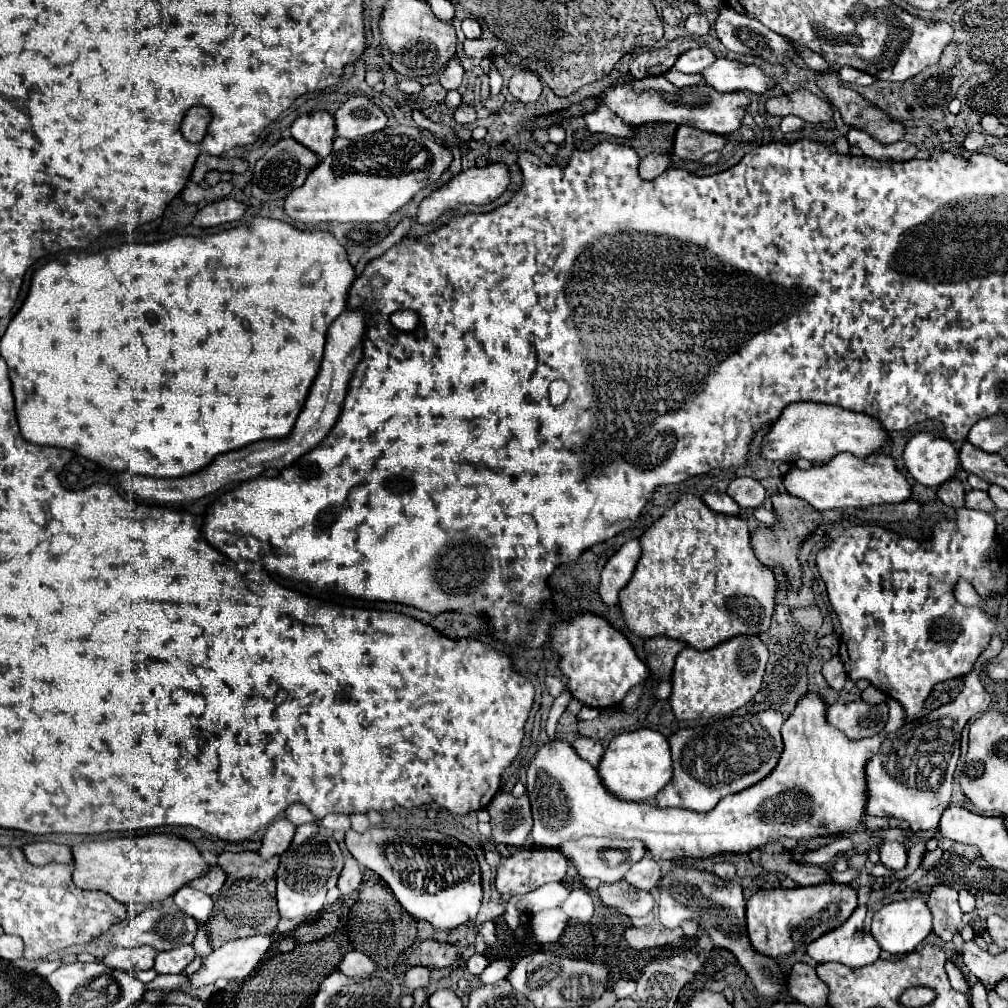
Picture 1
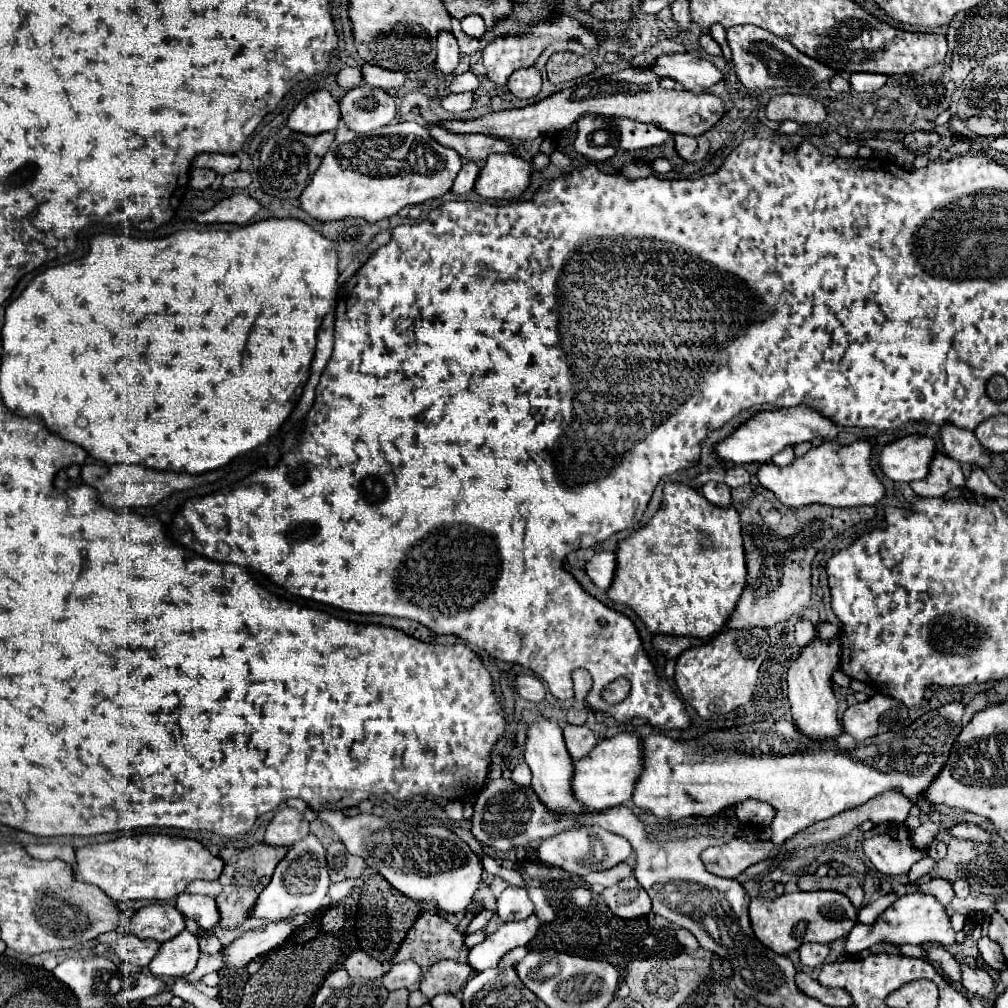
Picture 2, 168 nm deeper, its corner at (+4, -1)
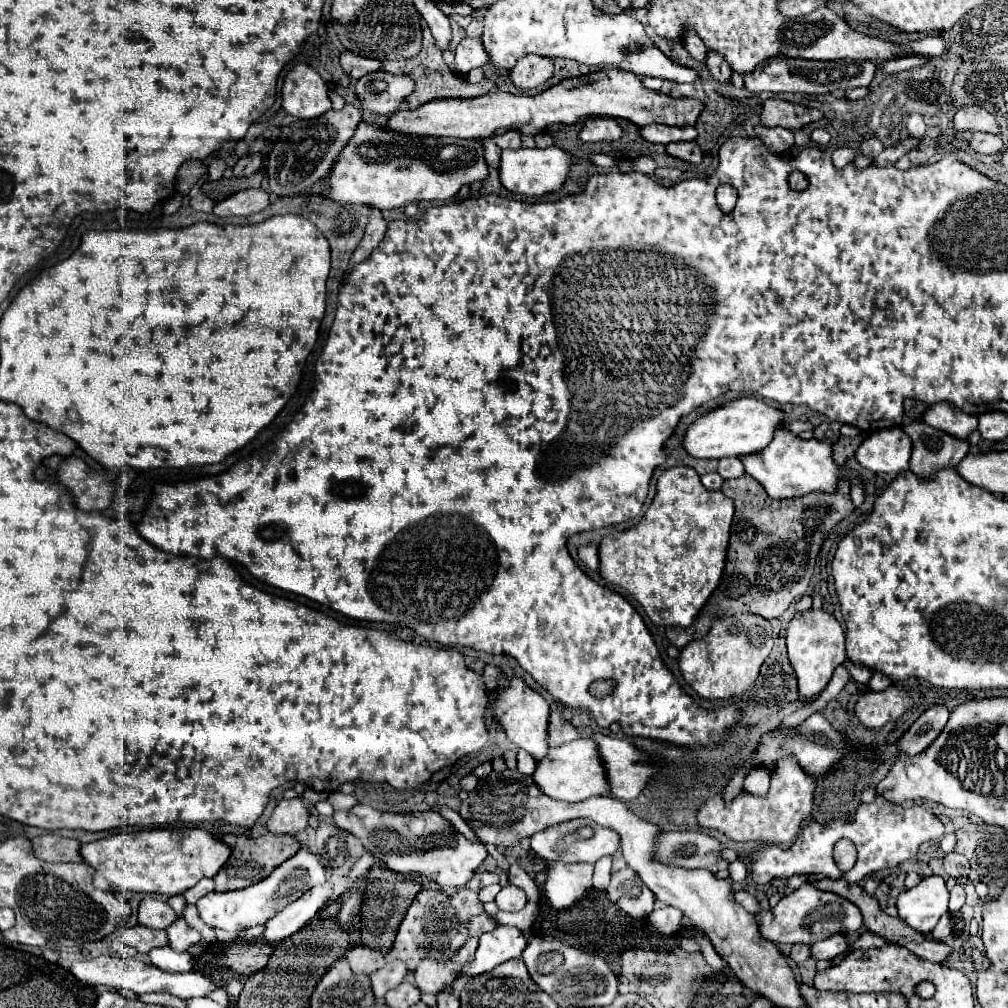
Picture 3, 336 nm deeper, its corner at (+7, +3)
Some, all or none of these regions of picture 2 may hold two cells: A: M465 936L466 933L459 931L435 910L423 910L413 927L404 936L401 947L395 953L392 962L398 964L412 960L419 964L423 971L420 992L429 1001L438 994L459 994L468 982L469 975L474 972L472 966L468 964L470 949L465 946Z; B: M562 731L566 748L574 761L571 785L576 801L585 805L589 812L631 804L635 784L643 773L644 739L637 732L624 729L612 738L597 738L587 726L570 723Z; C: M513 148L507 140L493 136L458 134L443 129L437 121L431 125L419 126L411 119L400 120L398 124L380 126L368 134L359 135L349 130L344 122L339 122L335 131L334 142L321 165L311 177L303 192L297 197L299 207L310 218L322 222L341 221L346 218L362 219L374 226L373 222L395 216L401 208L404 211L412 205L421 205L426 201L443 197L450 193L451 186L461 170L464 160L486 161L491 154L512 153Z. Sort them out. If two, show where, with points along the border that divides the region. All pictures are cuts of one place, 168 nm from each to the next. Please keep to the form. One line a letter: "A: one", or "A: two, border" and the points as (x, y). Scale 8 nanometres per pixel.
A: two, border (467, 963), (454, 959), (441, 959), (423, 972)
B: two, border (599, 738), (593, 749), (574, 761)
C: two, border (427, 126), (428, 133), (436, 141), (453, 149), (463, 160)

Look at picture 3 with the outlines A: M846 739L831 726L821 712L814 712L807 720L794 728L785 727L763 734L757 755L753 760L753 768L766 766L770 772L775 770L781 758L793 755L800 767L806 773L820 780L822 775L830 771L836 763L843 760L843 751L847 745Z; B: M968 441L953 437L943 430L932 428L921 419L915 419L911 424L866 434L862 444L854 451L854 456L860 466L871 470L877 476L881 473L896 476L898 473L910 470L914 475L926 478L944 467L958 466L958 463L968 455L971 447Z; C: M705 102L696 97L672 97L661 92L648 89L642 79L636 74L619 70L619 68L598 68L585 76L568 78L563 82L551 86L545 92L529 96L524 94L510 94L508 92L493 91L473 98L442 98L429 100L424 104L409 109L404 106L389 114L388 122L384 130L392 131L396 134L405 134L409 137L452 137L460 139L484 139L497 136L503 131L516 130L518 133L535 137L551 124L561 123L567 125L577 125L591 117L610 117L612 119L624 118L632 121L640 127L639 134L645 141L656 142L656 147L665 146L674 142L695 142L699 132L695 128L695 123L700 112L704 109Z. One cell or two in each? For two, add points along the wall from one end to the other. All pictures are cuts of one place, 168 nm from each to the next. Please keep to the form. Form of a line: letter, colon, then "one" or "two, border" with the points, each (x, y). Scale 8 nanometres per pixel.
A: one
B: two, border (900, 426), (911, 442), (908, 460), (909, 469)
C: two, border (641, 126), (651, 123), (694, 126)

